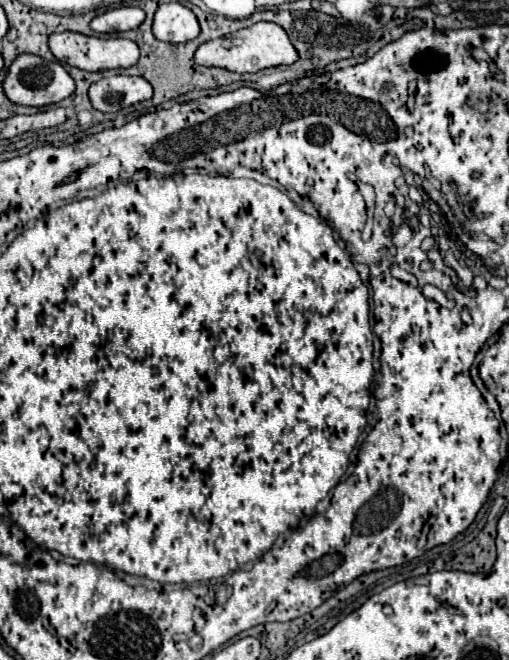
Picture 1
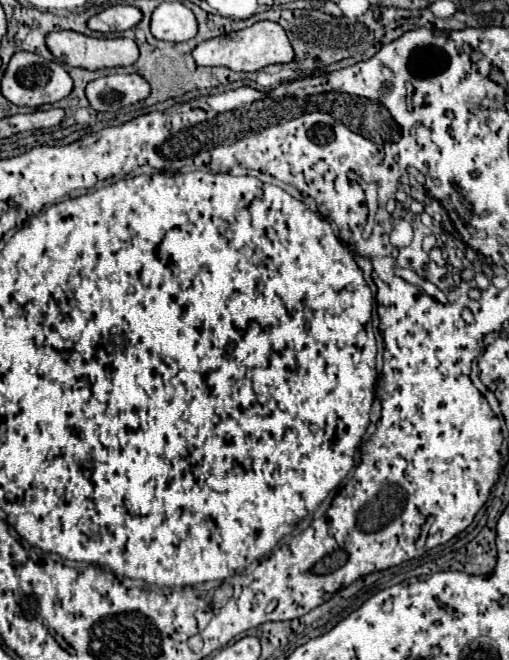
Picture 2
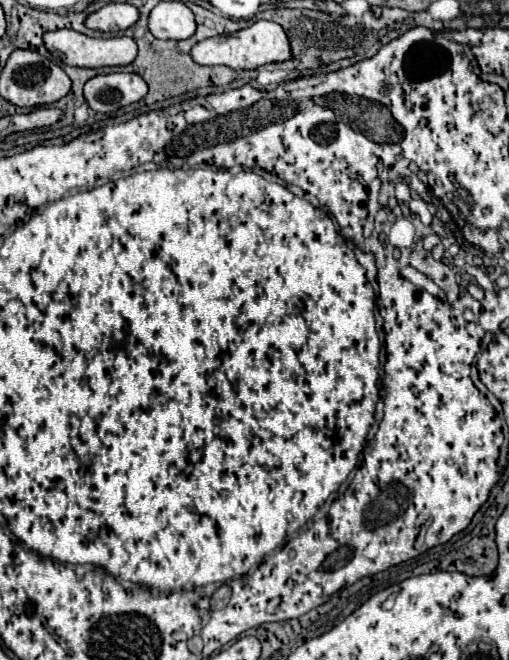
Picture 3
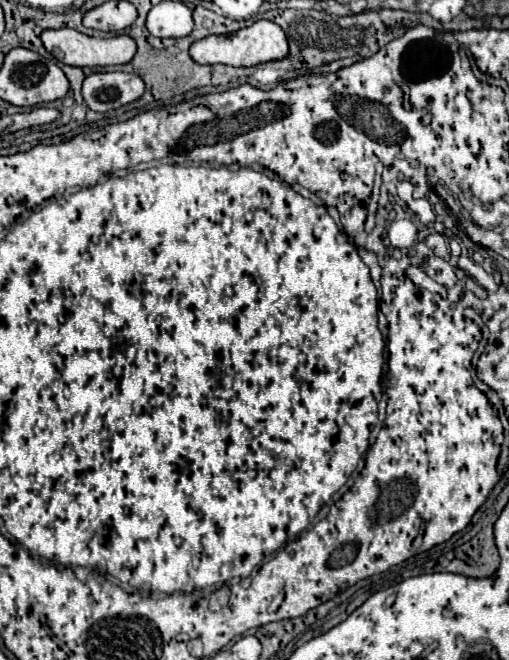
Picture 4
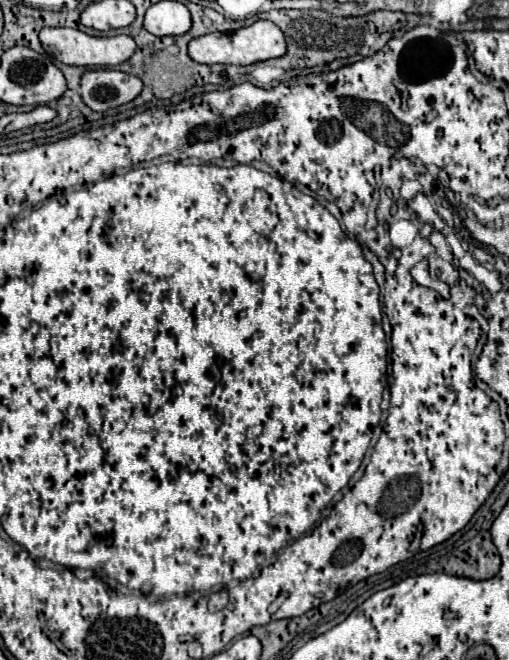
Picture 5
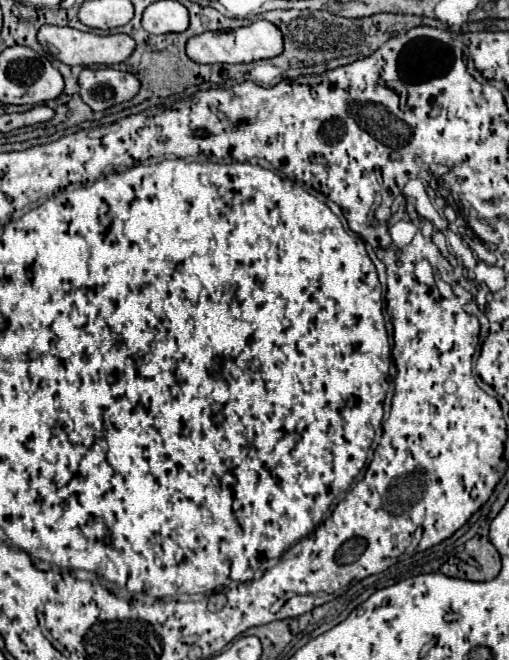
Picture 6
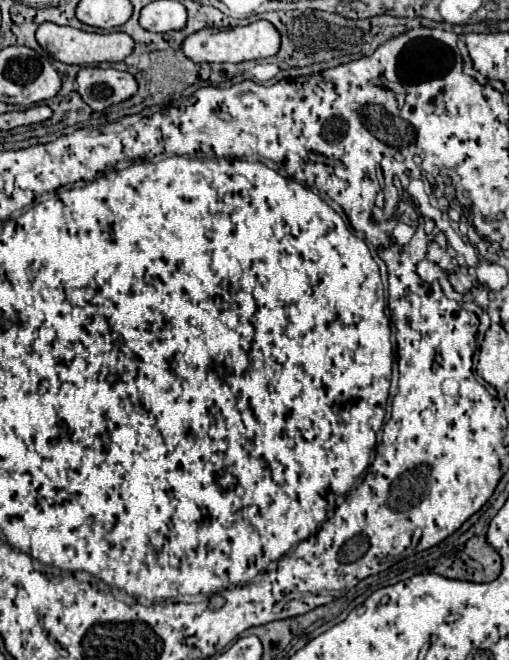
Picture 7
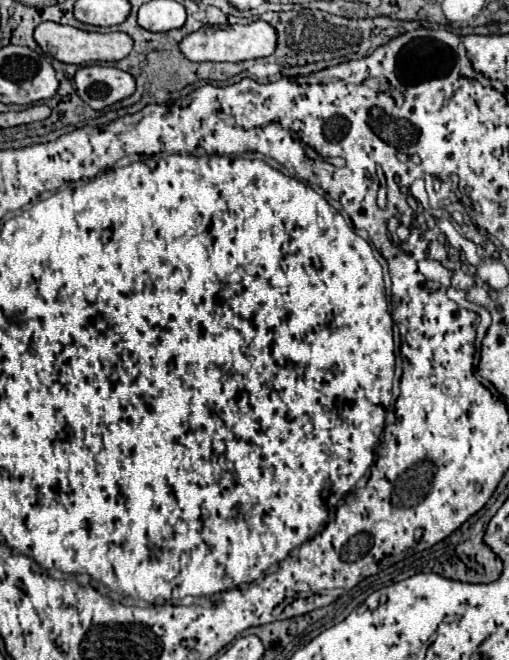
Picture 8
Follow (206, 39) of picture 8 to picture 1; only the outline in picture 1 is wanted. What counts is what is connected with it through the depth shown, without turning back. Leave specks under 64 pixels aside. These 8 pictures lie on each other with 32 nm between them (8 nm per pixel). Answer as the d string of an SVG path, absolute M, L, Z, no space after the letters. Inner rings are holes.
M258 22L250 28L238 30L230 36L224 38L216 38L210 42L204 42L196 54L194 60L202 66L214 66L214 68L224 68L230 72L260 72L266 68L274 68L274 66L282 66L282 64L294 64L298 60L298 52L292 46L288 34L284 32L284 28L280 28L274 22Z

